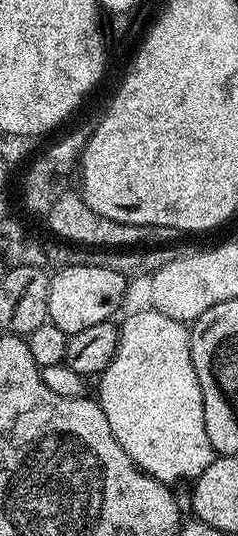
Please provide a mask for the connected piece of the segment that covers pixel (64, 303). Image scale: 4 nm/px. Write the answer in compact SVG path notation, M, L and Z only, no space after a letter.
M65 265L51 274L50 303L48 320L57 325L66 334L83 331L96 323L115 318L120 304L124 301L124 292L130 285L129 278L118 275L106 267L86 267L85 265Z

